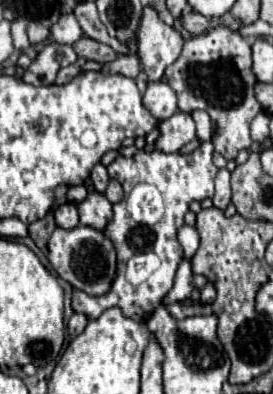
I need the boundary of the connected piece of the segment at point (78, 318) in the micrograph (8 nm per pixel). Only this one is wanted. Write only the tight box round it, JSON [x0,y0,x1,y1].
[68,314,88,338]

